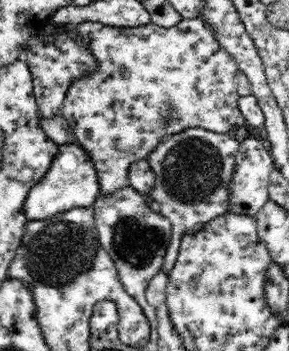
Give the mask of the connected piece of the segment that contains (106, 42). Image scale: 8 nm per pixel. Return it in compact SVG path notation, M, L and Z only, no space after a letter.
M180 20L172 27L160 27L150 21L139 26L112 26L103 22L85 21L74 25L91 53L98 58L98 71L82 78L68 89L59 115L68 120L77 143L86 150L95 165L101 185L99 193L112 193L129 185L128 172L135 161L147 155L164 138L188 128L202 128L209 132L231 135L245 119L239 110L235 73L239 67L226 49L220 47L212 28L204 20Z

